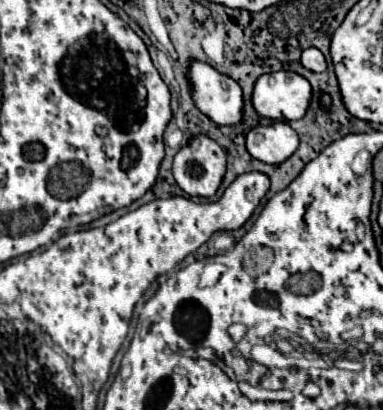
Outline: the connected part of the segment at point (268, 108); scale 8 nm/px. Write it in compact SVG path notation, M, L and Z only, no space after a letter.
M297 72L263 74L253 90L255 110L271 120L301 120L311 104L313 88Z

